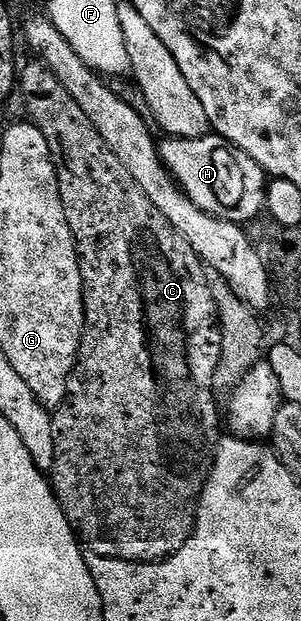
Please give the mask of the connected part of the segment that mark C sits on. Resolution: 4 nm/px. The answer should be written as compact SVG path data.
M31 59L27 66L20 68L17 73L17 89L23 92L23 105L27 108L26 116L35 125L41 135L45 135L45 143L49 143L51 158L57 171L61 203L65 211L65 219L69 223L69 231L73 231L75 250L79 256L81 279L83 280L83 310L85 311L85 327L79 348L79 362L71 373L71 381L67 385L67 400L54 410L53 443L56 444L55 462L49 472L51 488L60 507L65 511L69 523L75 528L76 534L85 542L86 548L97 557L116 557L122 561L142 561L150 563L162 561L164 557L172 557L191 538L195 529L195 513L199 510L199 497L203 494L203 485L209 479L211 468L215 462L215 449L219 446L219 409L215 406L217 394L215 391L215 372L221 359L223 346L223 330L219 328L217 312L217 293L211 290L207 282L208 270L199 256L189 247L185 235L153 207L149 195L137 187L137 179L125 171L125 163L109 151L105 139L89 123L85 111L77 107L77 102L69 91L49 71L49 67L38 59Z

